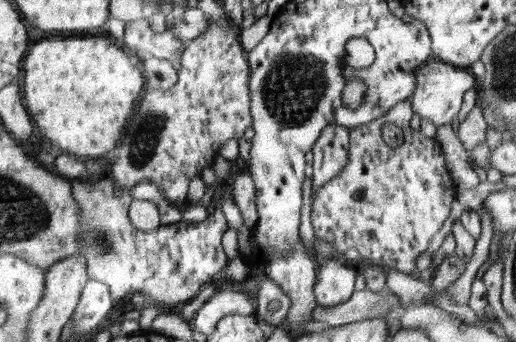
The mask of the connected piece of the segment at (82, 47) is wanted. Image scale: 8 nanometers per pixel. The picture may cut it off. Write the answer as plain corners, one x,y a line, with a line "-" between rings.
114,37
108,38
70,38
70,40
42,40
36,46
29,48
29,52
24,59
24,81
22,86
23,99
31,114
33,121
40,128
43,136
48,138
52,144
60,146
63,154
78,156
100,156
112,154
122,140
122,132
127,127
128,121
137,110
138,100
142,100
142,90
146,84
144,69
140,64
132,62
132,56
128,56
120,46
116,46

